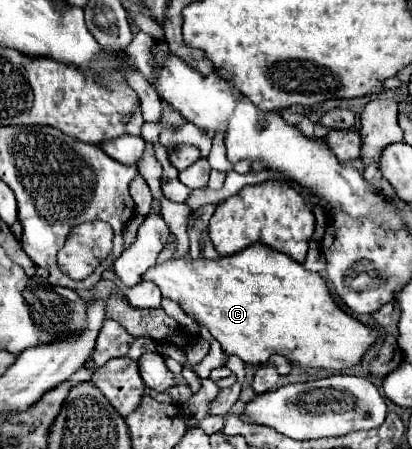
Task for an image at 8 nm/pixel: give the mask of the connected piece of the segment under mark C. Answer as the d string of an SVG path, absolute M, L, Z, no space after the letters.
M251 244L241 252L235 252L231 256L219 256L215 260L203 256L191 258L191 254L185 254L183 258L169 258L167 262L149 268L143 274L143 280L157 284L163 298L177 302L187 316L191 316L195 322L211 332L211 336L221 344L225 354L235 354L245 364L265 364L269 356L281 354L297 366L339 372L355 366L361 360L363 352L377 338L375 330L363 326L335 304L325 286L325 280L317 272L305 270L303 264L265 244Z

